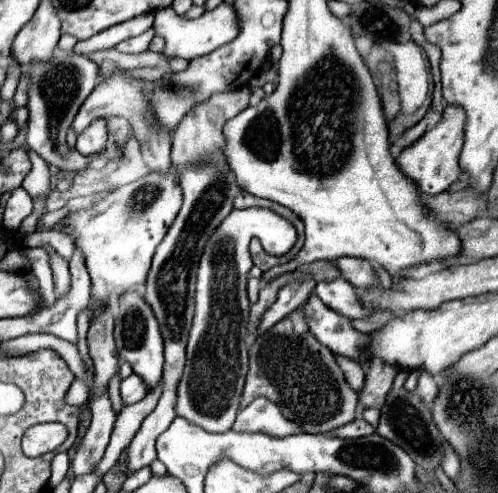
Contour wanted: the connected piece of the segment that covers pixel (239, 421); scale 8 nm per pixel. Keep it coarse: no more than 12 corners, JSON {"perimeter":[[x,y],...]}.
{"perimeter":[[268,398],[238,412],[238,432],[290,436],[298,424],[284,418]]}

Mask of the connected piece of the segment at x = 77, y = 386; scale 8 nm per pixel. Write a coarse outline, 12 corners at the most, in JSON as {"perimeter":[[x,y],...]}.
{"perimeter":[[74,380],[68,396],[68,404],[82,406],[88,400],[88,388]]}

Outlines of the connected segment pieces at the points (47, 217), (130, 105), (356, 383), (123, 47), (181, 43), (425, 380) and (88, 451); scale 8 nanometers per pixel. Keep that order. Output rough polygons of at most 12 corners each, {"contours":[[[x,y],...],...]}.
{"contours":[[[61,211],[45,213],[41,218],[42,225],[51,229],[69,212]],[[116,70],[86,98],[72,126],[126,116],[150,172],[170,170],[170,136],[146,94]],[[336,356],[350,388],[360,390],[364,368],[346,356]],[[154,28],[136,38],[120,42],[116,48],[126,54],[148,50]],[[226,2],[196,20],[156,10],[162,54],[194,60],[238,36]],[[420,374],[416,394],[432,406],[438,396],[434,376]],[[108,392],[90,398],[92,424],[76,446],[74,476],[100,462],[116,414]]]}

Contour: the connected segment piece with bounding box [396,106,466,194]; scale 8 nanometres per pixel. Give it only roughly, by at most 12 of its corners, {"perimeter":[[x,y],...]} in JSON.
{"perimeter":[[466,116],[440,122],[396,158],[422,194],[440,194],[462,170]]}

